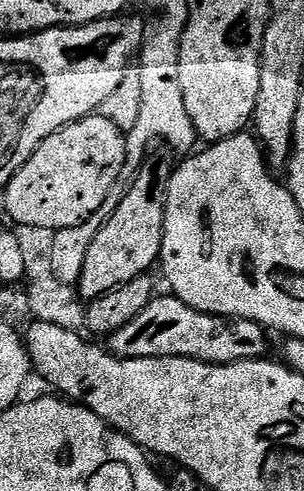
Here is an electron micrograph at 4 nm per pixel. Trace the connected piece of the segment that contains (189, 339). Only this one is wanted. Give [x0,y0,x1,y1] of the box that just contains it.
[108,293,267,363]

